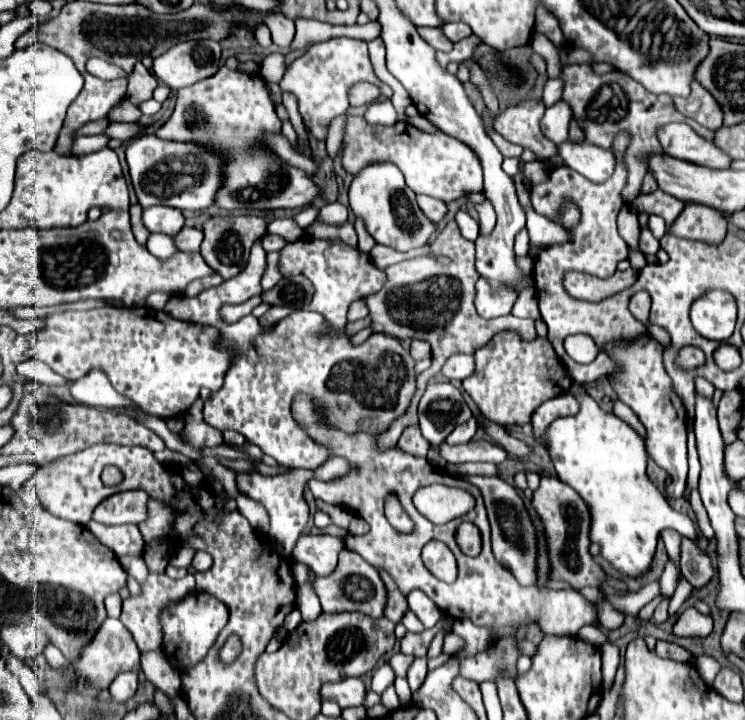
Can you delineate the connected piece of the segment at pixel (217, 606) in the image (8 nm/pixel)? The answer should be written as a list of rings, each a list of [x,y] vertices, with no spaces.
[[[194,591],[178,601],[170,601],[168,605],[164,605],[160,611],[160,625],[164,637],[164,655],[168,663],[180,673],[190,665],[198,665],[206,657],[208,649],[214,645],[218,633],[226,623],[228,609],[210,593]]]

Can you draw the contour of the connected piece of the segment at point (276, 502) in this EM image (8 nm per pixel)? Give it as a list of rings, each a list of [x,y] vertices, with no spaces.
[[[288,469],[288,471],[278,473],[274,477],[264,477],[264,475],[258,475],[258,473],[238,473],[236,475],[238,491],[266,507],[268,517],[270,517],[268,539],[270,539],[270,543],[274,543],[278,553],[282,553],[284,557],[292,555],[294,545],[296,545],[298,537],[302,535],[308,519],[310,519],[308,503],[302,497],[302,491],[304,491],[306,481],[310,477],[312,477],[310,471],[306,471],[306,469]]]

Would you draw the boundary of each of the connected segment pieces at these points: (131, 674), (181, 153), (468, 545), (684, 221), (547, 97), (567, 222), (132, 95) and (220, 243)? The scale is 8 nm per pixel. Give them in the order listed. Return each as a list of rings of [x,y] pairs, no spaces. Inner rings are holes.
[[[128,671],[128,673],[118,673],[116,679],[110,685],[110,693],[114,697],[114,701],[126,701],[130,697],[134,697],[138,689],[138,671]]]
[[[144,135],[134,139],[126,147],[126,161],[130,167],[130,179],[136,197],[142,207],[168,205],[176,209],[200,211],[214,203],[214,195],[222,185],[220,165],[222,159],[196,143],[162,141],[156,135]]]
[[[462,523],[460,527],[457,527],[455,539],[461,551],[464,551],[466,555],[480,553],[480,531],[472,523]]]
[[[684,205],[684,211],[670,227],[670,233],[706,243],[720,243],[728,229],[726,217],[706,205]]]
[[[554,77],[554,79],[548,79],[546,81],[544,95],[542,95],[546,107],[550,107],[550,105],[554,105],[554,103],[558,103],[562,99],[562,89],[564,89],[562,85],[564,85],[562,83],[562,77]]]
[[[568,205],[566,211],[564,211],[564,217],[562,217],[562,225],[566,229],[570,229],[570,227],[574,227],[578,223],[578,219],[580,219],[580,213],[576,211],[576,207],[574,205]]]
[[[138,61],[134,65],[134,71],[128,75],[128,93],[126,99],[134,105],[140,105],[142,101],[152,99],[152,91],[156,89],[158,79]]]
[[[224,215],[224,217],[212,217],[204,223],[204,241],[202,241],[202,257],[204,261],[218,273],[222,279],[230,279],[238,275],[250,257],[250,247],[256,239],[260,239],[266,233],[266,221],[262,217],[254,215]]]

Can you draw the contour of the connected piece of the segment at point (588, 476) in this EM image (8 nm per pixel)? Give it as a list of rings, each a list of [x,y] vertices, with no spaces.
[[[580,395],[576,399],[580,401],[580,411],[572,417],[556,419],[548,427],[548,443],[550,443],[548,453],[550,453],[552,463],[556,467],[558,479],[562,479],[570,487],[574,487],[580,493],[580,497],[584,499],[584,503],[588,505],[588,509],[590,509],[590,541],[600,545],[602,559],[608,565],[612,565],[618,573],[622,573],[624,577],[636,579],[650,569],[650,563],[656,553],[658,533],[662,529],[676,527],[680,523],[682,523],[682,533],[686,533],[684,525],[692,523],[692,527],[694,527],[694,521],[688,515],[674,511],[668,505],[668,501],[662,497],[662,493],[656,489],[656,485],[648,479],[648,475],[646,475],[648,453],[646,453],[646,447],[644,447],[644,441],[640,439],[640,435],[634,429],[630,429],[622,419],[618,419],[614,413],[602,411],[590,395],[586,395],[586,397]]]

